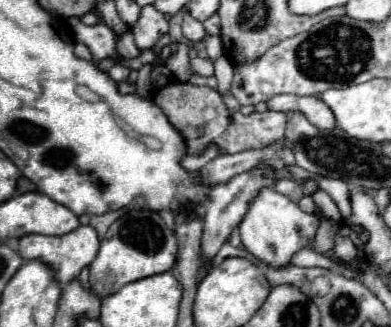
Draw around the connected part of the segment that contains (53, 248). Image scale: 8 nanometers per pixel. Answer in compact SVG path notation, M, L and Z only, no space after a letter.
M79 225L77 231L71 231L69 235L61 235L61 237L25 235L19 239L19 255L23 259L39 259L45 265L49 265L55 279L61 279L59 281L61 285L77 279L81 269L87 267L89 263L93 263L93 259L97 257L97 247L99 247L99 237L93 231L93 227L89 227L89 225Z

